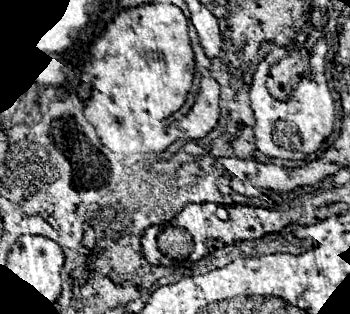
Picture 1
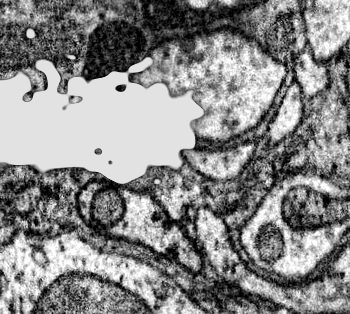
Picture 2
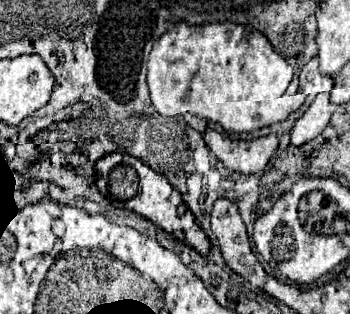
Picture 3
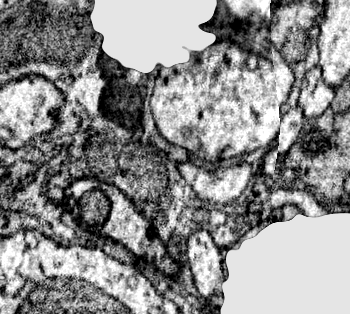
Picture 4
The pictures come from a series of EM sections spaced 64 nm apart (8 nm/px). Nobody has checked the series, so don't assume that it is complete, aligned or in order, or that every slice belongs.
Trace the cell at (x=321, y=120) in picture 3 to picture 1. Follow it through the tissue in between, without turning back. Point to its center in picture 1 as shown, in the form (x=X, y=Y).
(x=206, y=22)

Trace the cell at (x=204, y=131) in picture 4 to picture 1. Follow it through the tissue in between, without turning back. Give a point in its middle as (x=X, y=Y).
(x=144, y=67)

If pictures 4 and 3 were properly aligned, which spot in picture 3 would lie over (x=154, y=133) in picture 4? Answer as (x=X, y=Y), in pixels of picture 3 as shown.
(x=151, y=110)

